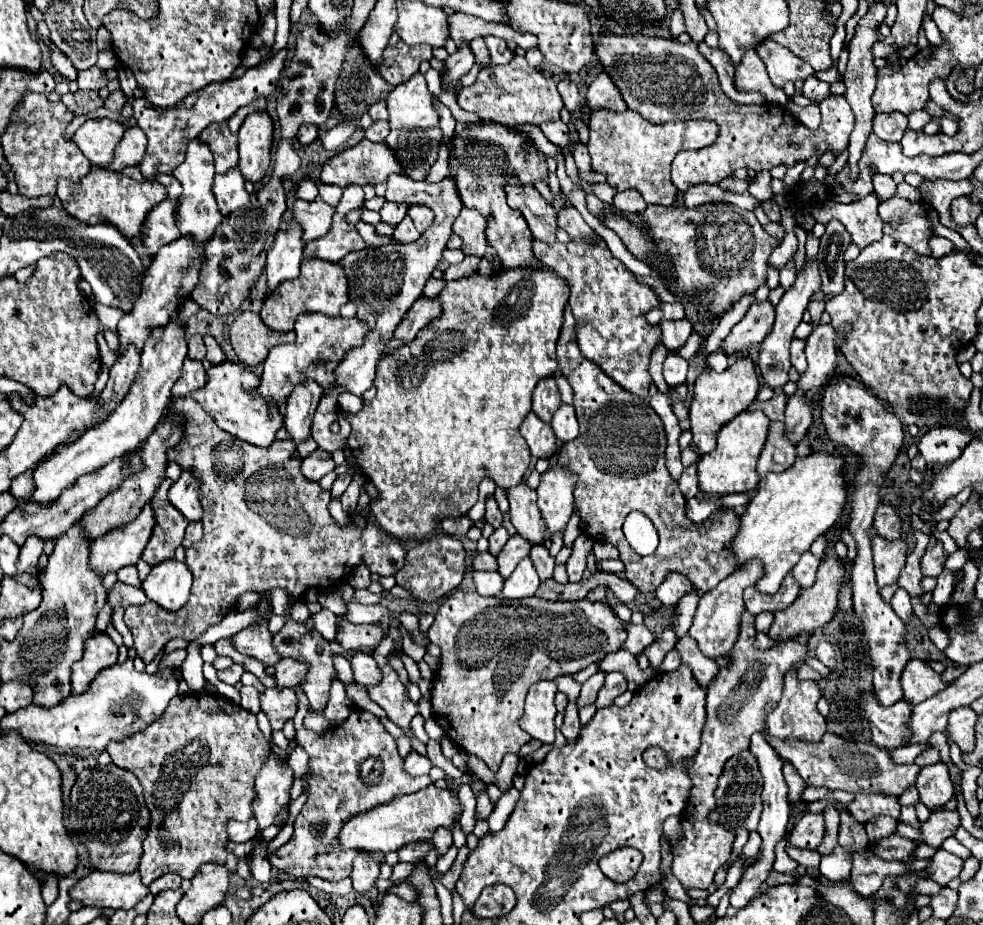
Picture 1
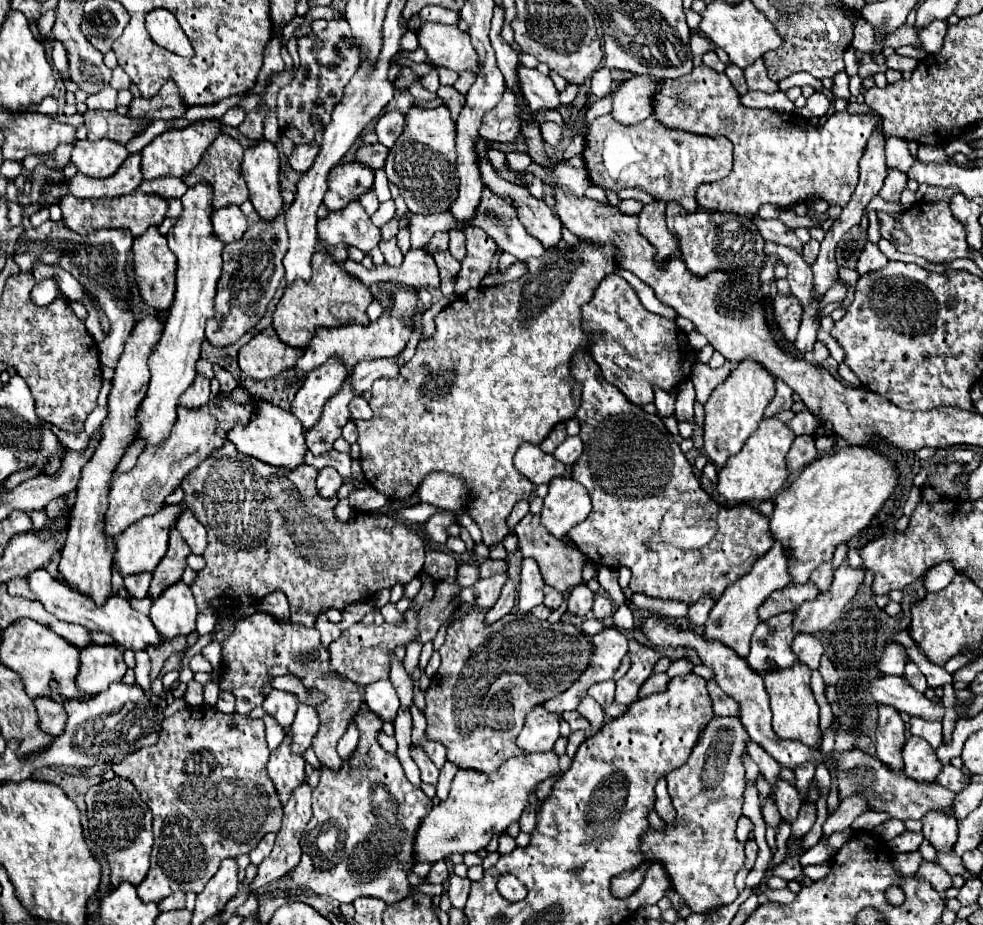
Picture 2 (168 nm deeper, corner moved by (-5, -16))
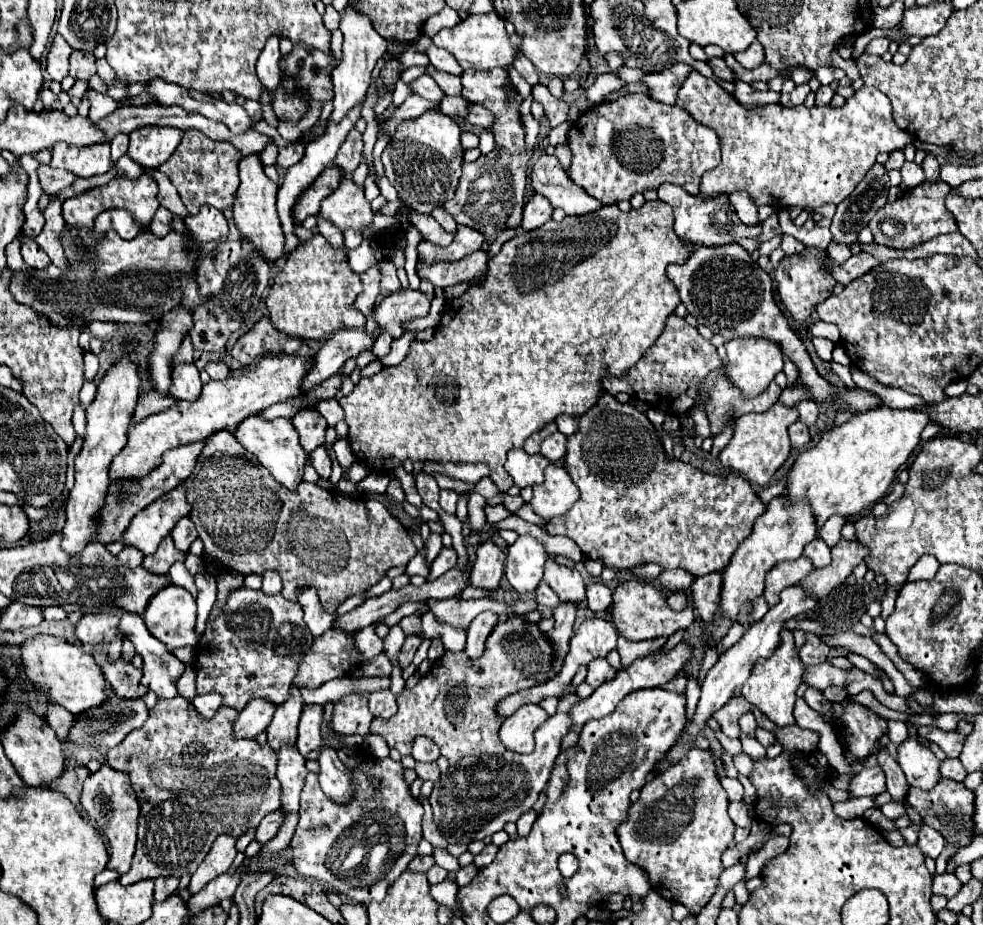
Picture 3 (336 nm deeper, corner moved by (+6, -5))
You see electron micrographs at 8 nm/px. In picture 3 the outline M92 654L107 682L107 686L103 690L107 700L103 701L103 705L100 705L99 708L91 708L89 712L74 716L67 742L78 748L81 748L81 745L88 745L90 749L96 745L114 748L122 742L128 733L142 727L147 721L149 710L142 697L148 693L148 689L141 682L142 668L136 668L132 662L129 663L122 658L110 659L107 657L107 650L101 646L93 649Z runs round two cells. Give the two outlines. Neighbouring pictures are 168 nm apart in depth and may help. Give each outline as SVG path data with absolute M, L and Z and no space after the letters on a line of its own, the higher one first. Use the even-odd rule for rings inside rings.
M101 646L93 649L92 654L107 684L110 684L117 696L133 700L148 693L148 689L141 682L142 668L136 668L132 662L122 658L110 659L107 657L107 650Z
M107 684L103 691L107 697L107 700L103 701L103 705L100 705L99 708L91 708L89 712L79 713L79 716L74 716L73 725L67 736L68 743L72 743L78 748L81 748L81 745L88 745L90 749L96 745L114 748L122 742L128 733L142 727L147 721L149 710L142 697L125 700L124 697L119 697L113 692L110 684Z

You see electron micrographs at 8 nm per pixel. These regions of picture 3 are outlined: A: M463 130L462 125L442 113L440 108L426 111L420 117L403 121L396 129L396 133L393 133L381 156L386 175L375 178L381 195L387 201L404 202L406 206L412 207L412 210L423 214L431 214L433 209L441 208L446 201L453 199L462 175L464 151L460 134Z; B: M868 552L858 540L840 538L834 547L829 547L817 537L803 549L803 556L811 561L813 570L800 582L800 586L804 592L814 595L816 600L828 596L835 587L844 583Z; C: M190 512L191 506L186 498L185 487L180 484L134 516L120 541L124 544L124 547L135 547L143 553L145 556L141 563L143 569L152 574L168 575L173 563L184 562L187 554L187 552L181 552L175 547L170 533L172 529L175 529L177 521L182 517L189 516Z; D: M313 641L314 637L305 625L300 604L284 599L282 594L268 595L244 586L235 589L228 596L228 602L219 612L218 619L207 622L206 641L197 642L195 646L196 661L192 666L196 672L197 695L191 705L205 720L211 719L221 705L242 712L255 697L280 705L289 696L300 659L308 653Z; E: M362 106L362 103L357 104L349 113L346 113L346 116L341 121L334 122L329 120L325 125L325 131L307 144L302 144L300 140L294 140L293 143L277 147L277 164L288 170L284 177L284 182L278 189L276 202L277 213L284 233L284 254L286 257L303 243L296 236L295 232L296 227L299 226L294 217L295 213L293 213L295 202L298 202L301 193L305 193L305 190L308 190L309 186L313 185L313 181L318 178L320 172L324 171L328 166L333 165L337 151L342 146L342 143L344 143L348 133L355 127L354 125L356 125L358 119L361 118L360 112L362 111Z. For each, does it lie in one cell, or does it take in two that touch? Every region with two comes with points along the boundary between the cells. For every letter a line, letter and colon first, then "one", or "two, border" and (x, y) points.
A: two, border (386, 176), (394, 189), (401, 201)
B: two, border (831, 547), (828, 563), (813, 568)
C: two, border (169, 534), (159, 543), (154, 552), (145, 556)
D: two, border (197, 694), (216, 691), (221, 698), (222, 704)
E: two, border (305, 144), (301, 158), (287, 169)

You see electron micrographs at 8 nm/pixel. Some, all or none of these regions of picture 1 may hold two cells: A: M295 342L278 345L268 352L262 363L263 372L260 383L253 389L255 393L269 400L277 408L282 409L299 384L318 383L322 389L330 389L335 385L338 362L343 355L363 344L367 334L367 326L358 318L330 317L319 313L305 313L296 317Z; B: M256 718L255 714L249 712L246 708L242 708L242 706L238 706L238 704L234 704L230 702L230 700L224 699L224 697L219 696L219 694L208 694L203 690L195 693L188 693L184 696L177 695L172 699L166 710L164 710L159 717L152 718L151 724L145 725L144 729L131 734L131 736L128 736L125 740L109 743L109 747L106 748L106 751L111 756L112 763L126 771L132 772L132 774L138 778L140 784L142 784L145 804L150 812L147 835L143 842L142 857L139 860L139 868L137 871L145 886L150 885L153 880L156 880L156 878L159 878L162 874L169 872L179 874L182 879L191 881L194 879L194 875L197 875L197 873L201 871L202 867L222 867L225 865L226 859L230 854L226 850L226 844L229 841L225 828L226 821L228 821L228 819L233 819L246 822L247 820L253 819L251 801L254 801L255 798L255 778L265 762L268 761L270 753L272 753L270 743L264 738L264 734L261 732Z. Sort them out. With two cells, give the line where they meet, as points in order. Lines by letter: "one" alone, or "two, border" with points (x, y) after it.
A: one
B: one

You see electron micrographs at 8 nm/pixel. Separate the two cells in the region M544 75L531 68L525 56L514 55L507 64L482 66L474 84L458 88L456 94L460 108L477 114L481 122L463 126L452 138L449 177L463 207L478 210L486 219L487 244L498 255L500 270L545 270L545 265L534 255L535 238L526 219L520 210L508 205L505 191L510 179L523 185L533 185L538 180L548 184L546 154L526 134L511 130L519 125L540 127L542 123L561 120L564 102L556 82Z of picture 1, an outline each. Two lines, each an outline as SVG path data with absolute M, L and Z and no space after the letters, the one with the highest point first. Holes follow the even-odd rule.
M514 55L507 64L491 63L481 68L478 78L468 88L458 88L457 102L463 110L477 114L481 120L494 121L508 127L535 125L561 120L561 110L565 107L557 84L531 68L525 56Z
M481 120L462 127L450 144L449 177L454 181L455 191L463 207L478 210L487 226L485 236L487 244L492 246L500 261L500 270L545 270L533 251L534 237L526 219L520 210L507 203L505 187L510 179L523 185L538 182L548 184L548 164L546 154L538 150L534 142L523 132L511 130L511 127L492 120Z

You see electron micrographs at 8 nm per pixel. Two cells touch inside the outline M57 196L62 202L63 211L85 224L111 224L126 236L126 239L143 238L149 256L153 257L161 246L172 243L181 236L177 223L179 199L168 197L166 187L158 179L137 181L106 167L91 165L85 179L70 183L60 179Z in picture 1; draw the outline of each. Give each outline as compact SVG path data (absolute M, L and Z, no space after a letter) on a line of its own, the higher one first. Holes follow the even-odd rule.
M91 165L85 179L70 183L60 179L57 185L57 196L62 202L63 211L74 219L85 224L111 224L126 236L126 239L141 237L149 212L168 197L166 187L158 179L137 181L106 167Z
M166 198L149 212L141 237L149 256L153 257L161 246L172 243L181 236L177 223L179 199Z

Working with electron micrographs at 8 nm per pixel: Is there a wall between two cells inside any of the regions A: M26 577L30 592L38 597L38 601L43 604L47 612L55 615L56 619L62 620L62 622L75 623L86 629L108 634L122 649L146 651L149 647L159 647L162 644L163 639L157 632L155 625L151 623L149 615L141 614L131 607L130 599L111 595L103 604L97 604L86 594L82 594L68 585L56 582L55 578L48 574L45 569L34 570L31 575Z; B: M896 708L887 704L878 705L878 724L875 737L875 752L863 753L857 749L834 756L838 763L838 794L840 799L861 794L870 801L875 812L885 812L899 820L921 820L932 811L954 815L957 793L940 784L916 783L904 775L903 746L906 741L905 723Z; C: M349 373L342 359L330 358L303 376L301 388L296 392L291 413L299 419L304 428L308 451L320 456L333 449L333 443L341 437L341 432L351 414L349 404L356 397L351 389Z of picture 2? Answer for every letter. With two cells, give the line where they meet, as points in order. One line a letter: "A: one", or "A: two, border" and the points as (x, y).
A: one
B: two, border (873, 753), (876, 759), (892, 770), (903, 771)
C: two, border (347, 380), (322, 406), (320, 416), (316, 422), (305, 431)

